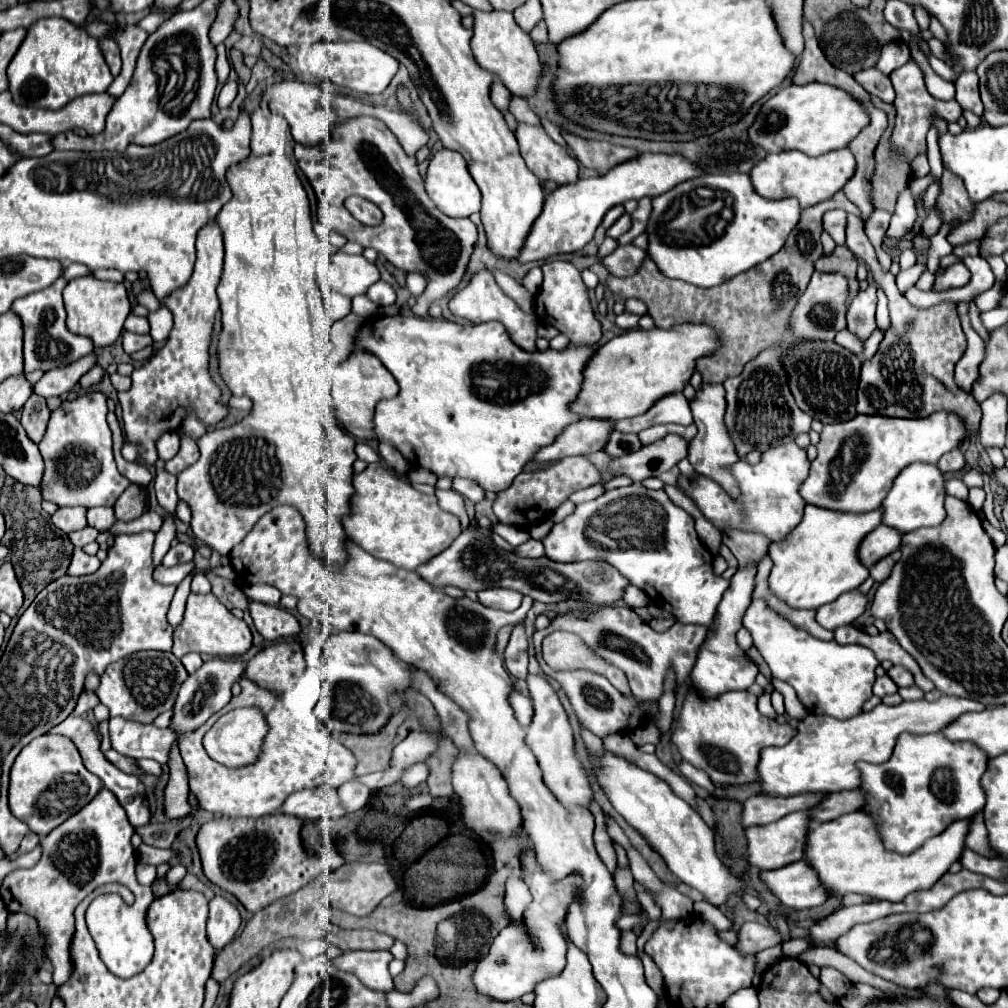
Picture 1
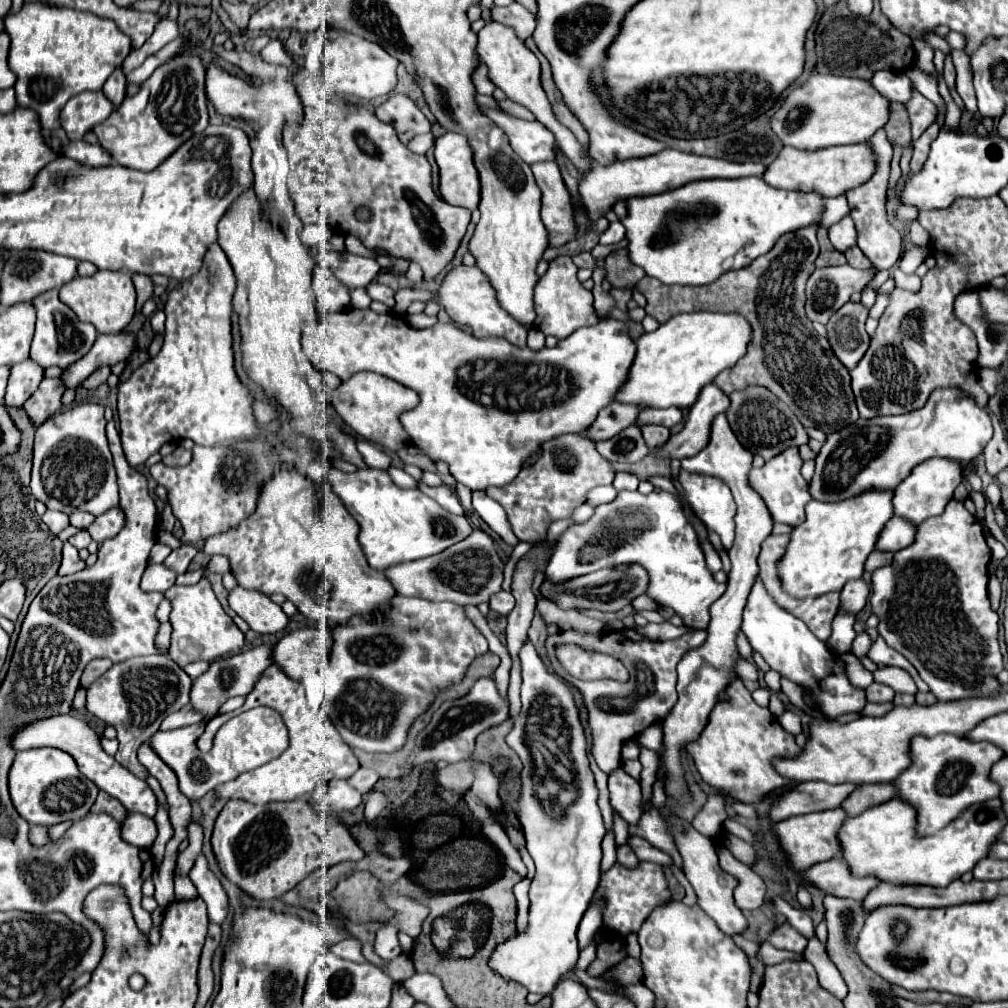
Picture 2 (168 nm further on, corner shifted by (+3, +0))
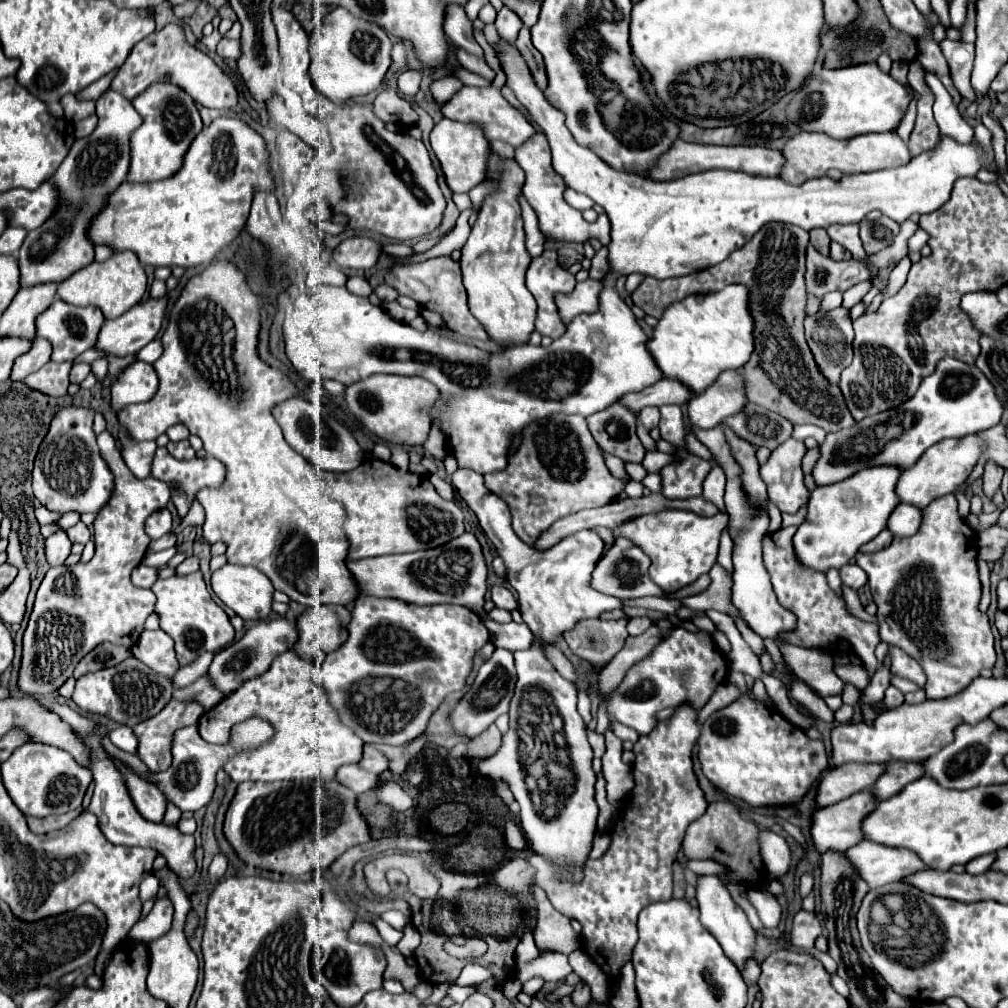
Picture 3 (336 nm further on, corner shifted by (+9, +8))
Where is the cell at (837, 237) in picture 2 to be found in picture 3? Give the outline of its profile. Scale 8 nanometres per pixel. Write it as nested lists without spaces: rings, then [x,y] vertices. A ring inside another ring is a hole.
[[[831,225],[831,227],[827,229],[827,233],[829,233],[829,237],[831,237],[833,241],[837,241],[837,243],[841,243],[845,249],[849,249],[855,259],[859,259],[861,263],[865,263],[865,267],[871,271],[871,281],[879,275],[877,267],[873,267],[873,265],[869,263],[869,259],[867,259],[869,255],[865,253],[863,243],[861,243],[861,239],[859,239],[859,225]]]

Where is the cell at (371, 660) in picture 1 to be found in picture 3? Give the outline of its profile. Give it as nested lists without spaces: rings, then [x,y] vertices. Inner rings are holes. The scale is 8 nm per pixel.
[[[363,595],[355,601],[347,631],[349,639],[335,653],[329,653],[321,663],[321,669],[325,671],[325,689],[329,701],[337,709],[341,721],[349,725],[365,743],[387,745],[403,745],[427,729],[427,721],[441,705],[441,701],[465,687],[465,681],[473,669],[475,653],[491,639],[481,617],[471,613],[467,607],[417,607],[399,599],[381,599],[371,595]]]

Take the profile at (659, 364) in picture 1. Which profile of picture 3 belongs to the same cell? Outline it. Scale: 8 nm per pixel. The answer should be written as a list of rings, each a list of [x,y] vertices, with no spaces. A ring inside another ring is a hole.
[[[727,285],[707,295],[689,295],[665,309],[647,347],[663,377],[679,379],[693,393],[703,393],[725,369],[741,369],[753,353],[753,317],[749,313],[749,289]]]

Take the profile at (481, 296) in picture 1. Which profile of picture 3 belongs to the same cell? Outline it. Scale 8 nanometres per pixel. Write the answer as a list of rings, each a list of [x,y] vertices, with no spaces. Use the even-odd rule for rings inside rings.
[[[449,255],[425,259],[425,261],[419,261],[419,263],[393,265],[385,273],[385,283],[391,285],[393,289],[397,289],[399,295],[407,295],[407,297],[415,299],[421,307],[439,313],[443,317],[445,325],[451,327],[455,333],[459,333],[463,337],[481,339],[481,341],[489,339],[483,325],[471,315],[471,311],[467,307],[467,293],[465,293],[463,283],[461,283],[461,267]]]

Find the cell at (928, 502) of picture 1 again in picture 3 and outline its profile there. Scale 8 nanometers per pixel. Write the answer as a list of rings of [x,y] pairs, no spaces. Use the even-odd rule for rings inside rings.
[[[977,433],[967,435],[963,439],[943,439],[935,443],[919,457],[919,461],[911,469],[905,469],[901,473],[897,481],[897,495],[901,503],[909,503],[919,509],[925,509],[925,505],[929,505],[933,499],[955,493],[957,487],[967,481],[969,473],[973,471],[973,467],[977,465],[985,449],[987,449],[987,443]]]

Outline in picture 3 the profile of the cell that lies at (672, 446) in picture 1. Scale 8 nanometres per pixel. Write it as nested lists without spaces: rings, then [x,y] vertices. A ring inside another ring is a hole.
[[[725,371],[709,389],[705,389],[689,401],[689,423],[701,429],[711,429],[723,423],[727,417],[741,413],[745,405],[747,395],[741,371]]]

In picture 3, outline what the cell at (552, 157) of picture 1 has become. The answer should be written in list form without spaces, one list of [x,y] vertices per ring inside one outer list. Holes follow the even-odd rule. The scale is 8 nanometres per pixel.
[[[487,85],[487,87],[461,87],[451,97],[451,101],[447,101],[441,107],[441,113],[443,113],[443,117],[453,119],[453,121],[475,121],[475,123],[481,123],[485,127],[485,133],[487,133],[489,141],[501,139],[501,141],[505,141],[505,143],[509,143],[513,147],[519,147],[521,143],[525,143],[535,133],[535,127],[515,107],[511,107],[503,99],[501,91],[495,85]]]

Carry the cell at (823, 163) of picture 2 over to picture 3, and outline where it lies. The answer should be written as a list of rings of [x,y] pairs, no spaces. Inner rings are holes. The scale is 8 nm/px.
[[[803,131],[791,141],[787,141],[783,155],[787,161],[781,169],[781,179],[793,185],[801,185],[803,181],[809,181],[813,177],[823,177],[829,169],[839,169],[841,173],[851,175],[851,173],[869,173],[869,171],[899,167],[911,161],[911,153],[907,145],[901,141],[897,133],[867,133],[863,137],[837,141],[823,133]]]

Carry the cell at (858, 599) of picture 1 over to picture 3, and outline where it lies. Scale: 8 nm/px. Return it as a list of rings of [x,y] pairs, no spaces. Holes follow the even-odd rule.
[[[855,563],[843,565],[843,567],[839,569],[839,573],[841,573],[841,581],[843,581],[847,587],[851,587],[851,589],[861,589],[861,587],[867,583],[865,571],[863,571],[859,565],[855,565]]]

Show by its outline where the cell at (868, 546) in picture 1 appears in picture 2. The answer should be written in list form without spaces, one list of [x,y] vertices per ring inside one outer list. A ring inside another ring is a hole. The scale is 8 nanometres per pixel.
[[[893,517],[883,527],[875,549],[877,551],[893,551],[895,553],[899,549],[909,547],[913,543],[913,539],[915,539],[915,527],[909,521],[901,519],[901,517]]]

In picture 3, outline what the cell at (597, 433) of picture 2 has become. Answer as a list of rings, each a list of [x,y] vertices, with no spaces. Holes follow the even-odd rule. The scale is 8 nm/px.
[[[661,379],[659,383],[639,391],[639,393],[629,393],[625,397],[621,397],[619,401],[623,405],[627,405],[633,413],[641,411],[643,407],[647,405],[667,405],[667,403],[675,403],[675,405],[683,405],[691,399],[691,391],[681,383],[681,381],[675,381],[675,379]]]

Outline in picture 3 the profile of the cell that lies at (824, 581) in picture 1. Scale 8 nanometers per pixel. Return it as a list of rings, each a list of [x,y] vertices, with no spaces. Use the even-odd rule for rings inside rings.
[[[879,465],[851,475],[847,481],[817,487],[809,497],[807,519],[799,525],[793,537],[797,559],[805,567],[823,573],[831,567],[841,569],[841,565],[849,563],[849,555],[855,557],[863,543],[871,541],[875,533],[881,533],[887,527],[891,511],[899,505],[899,497],[895,493],[899,475],[899,467]]]

